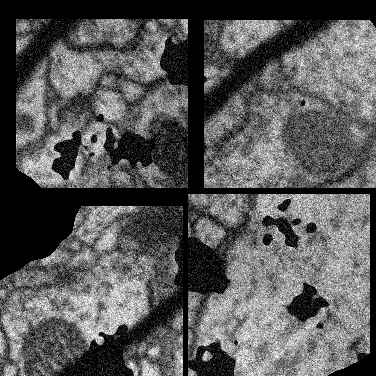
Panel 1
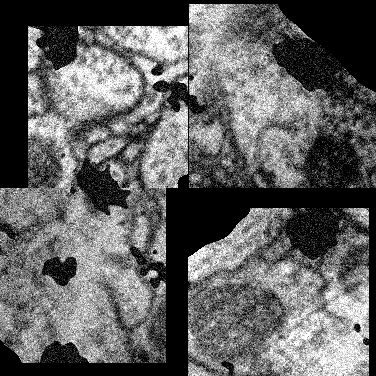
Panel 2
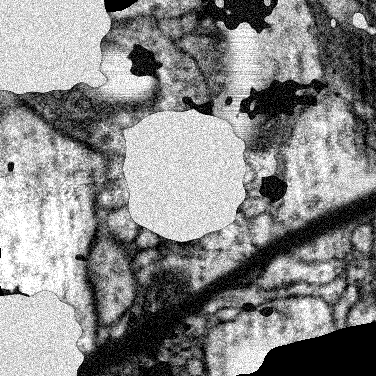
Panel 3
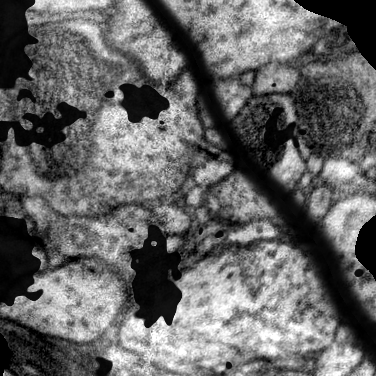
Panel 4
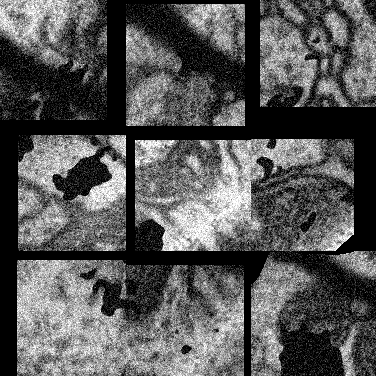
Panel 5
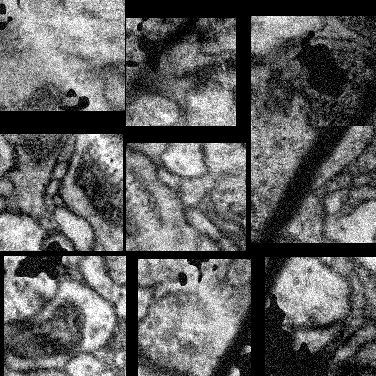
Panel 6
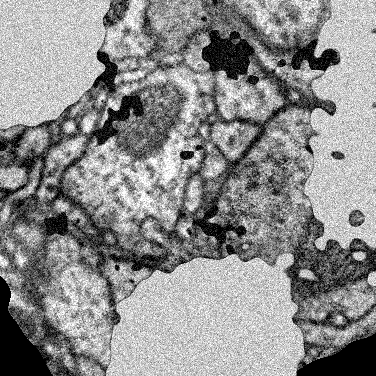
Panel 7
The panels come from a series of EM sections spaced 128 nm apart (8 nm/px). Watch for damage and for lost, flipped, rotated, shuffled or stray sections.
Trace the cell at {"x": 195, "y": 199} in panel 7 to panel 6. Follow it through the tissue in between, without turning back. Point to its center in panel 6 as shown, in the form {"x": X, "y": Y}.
{"x": 200, "y": 221}

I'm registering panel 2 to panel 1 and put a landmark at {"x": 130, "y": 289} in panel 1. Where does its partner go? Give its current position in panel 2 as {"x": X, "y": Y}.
{"x": 261, "y": 95}

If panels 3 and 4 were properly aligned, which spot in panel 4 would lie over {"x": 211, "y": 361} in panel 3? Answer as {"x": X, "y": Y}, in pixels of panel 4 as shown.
{"x": 361, "y": 191}

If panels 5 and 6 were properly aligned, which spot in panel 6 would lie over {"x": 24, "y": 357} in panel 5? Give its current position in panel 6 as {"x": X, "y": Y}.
{"x": 181, "y": 364}

